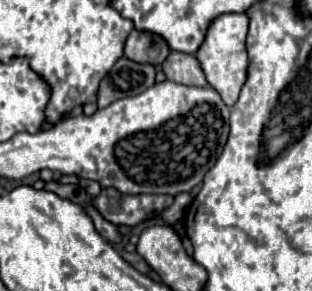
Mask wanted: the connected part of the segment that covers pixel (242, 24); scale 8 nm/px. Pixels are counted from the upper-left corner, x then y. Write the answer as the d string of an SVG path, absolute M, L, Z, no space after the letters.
M222 14L208 28L206 40L198 48L198 60L206 74L208 84L222 96L226 106L234 106L238 94L246 82L248 74L248 52L246 52L246 34L250 18L246 14Z

